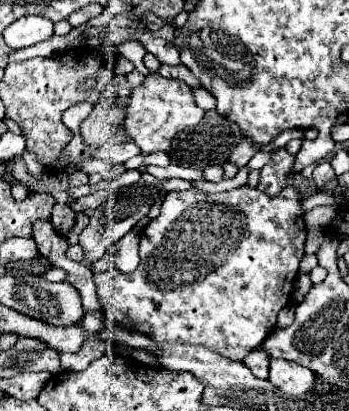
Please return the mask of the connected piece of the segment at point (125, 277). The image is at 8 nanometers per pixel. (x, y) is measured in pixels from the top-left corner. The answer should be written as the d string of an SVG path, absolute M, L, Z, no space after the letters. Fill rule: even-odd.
M241 186L237 190L229 190L229 192L221 192L221 194L201 194L195 190L185 190L185 192L169 192L163 200L161 206L161 214L157 218L153 218L147 228L141 234L141 242L139 242L139 256L141 256L141 264L137 266L135 272L131 274L123 274L117 268L109 268L105 272L99 272L93 276L95 286L97 286L97 296L99 302L103 306L103 310L107 314L111 314L119 326L127 326L131 330L139 330L141 334L147 334L149 338L155 338L155 342L183 342L189 346L205 346L211 352L217 352L229 360L243 360L249 350L261 346L265 342L265 338L269 336L271 328L277 322L277 314L281 308L285 308L291 300L293 294L293 282L299 274L299 262L305 254L303 244L305 244L305 228L301 226L301 206L299 206L299 192L295 190L295 186L287 186L283 188L283 192L275 198L267 198L267 194L259 192L257 188L247 188Z

